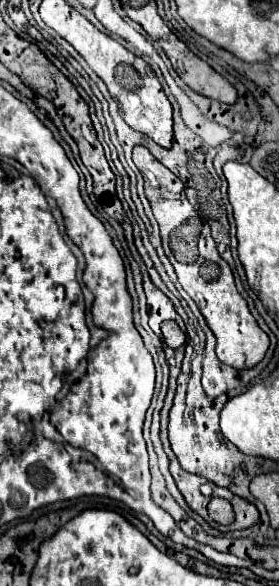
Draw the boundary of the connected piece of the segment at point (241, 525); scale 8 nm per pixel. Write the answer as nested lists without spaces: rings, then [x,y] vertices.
[[[233,495],[233,505],[235,505],[235,513],[237,513],[237,523],[233,523],[231,527],[223,527],[223,531],[237,531],[237,529],[247,529],[251,525],[255,525],[259,521],[259,511],[253,503],[241,499],[241,497],[235,497]]]

